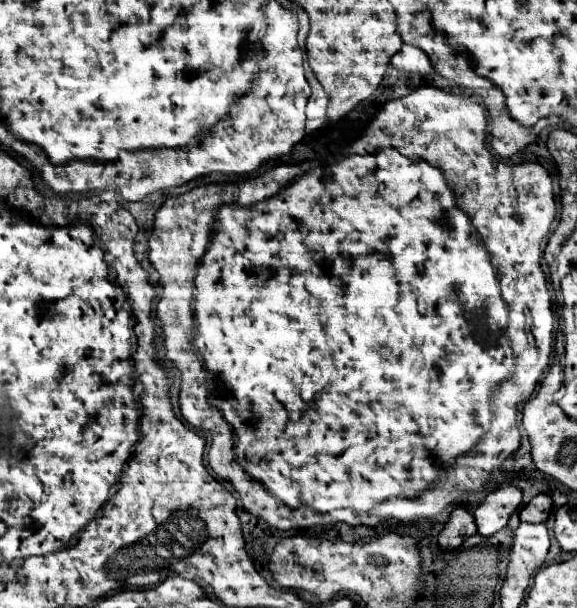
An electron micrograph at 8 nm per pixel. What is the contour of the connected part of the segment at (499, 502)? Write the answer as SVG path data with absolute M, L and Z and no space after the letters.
M501 484L485 496L485 500L475 510L475 520L479 534L491 536L507 526L511 512L521 504L521 488L515 484Z

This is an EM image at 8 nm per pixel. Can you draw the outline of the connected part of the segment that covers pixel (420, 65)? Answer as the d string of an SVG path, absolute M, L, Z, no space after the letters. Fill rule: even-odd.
M403 44L401 52L397 52L393 58L391 58L391 64L399 70L405 70L405 72L413 72L413 74L431 74L433 72L433 66L427 58L425 52L421 52L419 48L415 46L407 46Z

